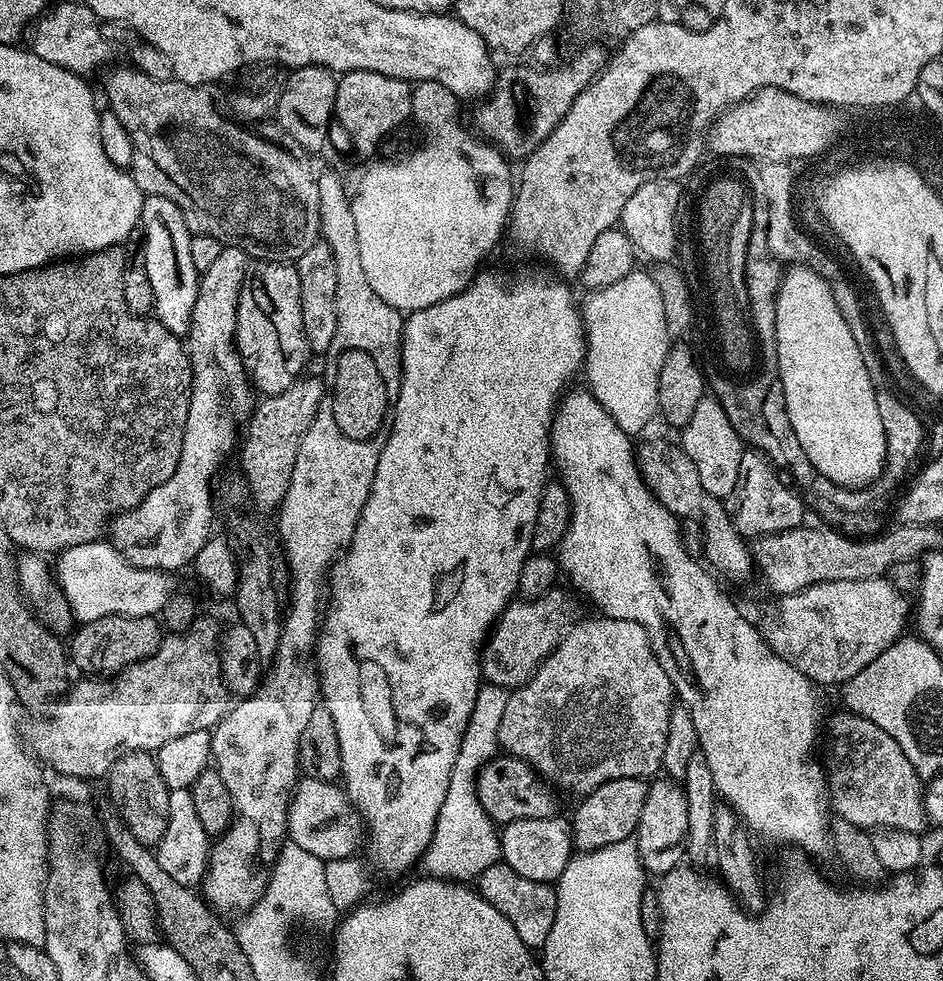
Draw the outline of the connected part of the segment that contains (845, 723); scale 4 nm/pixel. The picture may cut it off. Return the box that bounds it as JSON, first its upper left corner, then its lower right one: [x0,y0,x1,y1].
[822,710,926,834]

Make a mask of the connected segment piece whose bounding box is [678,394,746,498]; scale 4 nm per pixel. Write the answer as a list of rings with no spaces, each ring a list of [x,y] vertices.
[[[706,394],[702,402],[698,402],[693,417],[690,422],[686,422],[679,436],[679,443],[690,462],[694,462],[694,470],[698,470],[698,478],[702,481],[706,494],[727,498],[734,490],[734,482],[738,482],[738,466],[742,463],[746,445],[735,432],[735,426],[727,418],[726,409],[720,405],[717,398]]]

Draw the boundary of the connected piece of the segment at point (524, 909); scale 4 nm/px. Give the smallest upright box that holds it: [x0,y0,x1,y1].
[478,862,556,949]

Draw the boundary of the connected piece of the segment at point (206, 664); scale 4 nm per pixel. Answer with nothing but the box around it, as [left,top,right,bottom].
[31,615,230,780]

